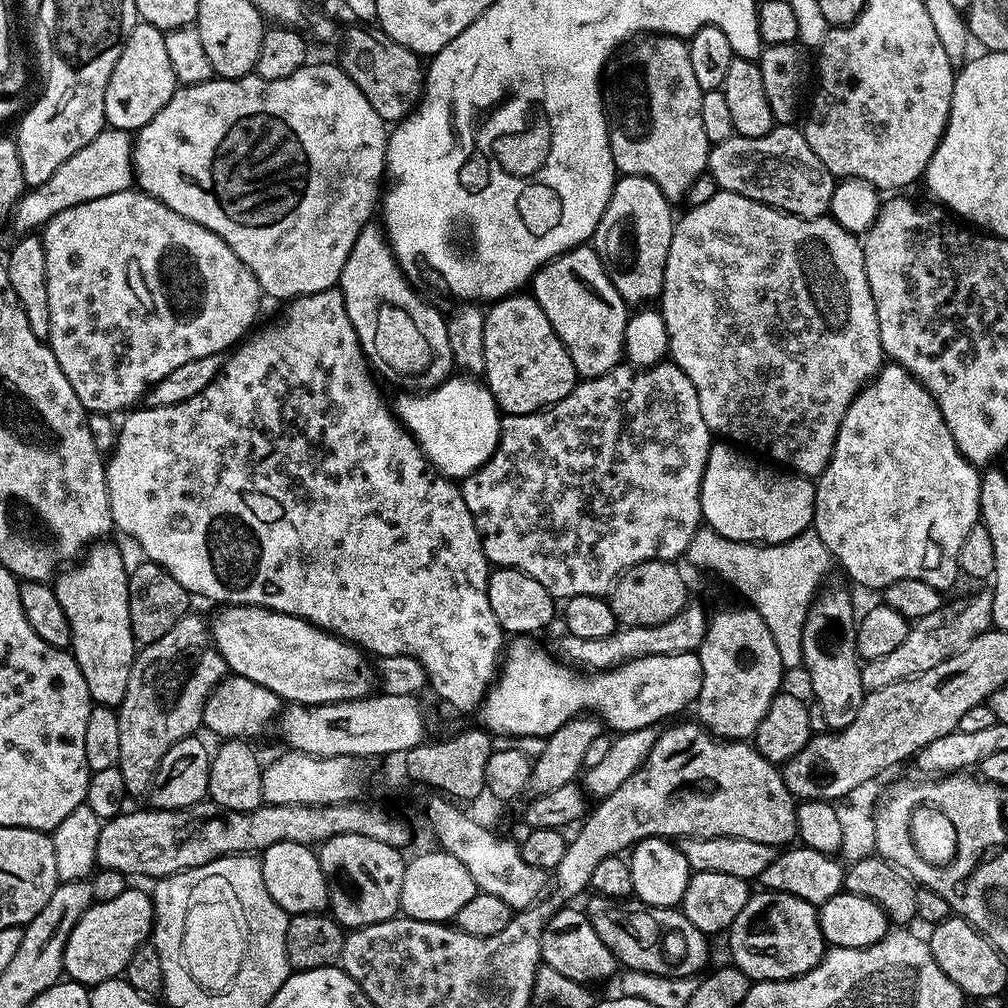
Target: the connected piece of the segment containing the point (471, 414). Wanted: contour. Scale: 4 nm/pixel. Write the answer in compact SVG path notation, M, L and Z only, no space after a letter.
M453 374L423 394L404 390L394 400L396 419L420 444L436 471L449 478L463 478L486 463L500 445L502 413L488 385L468 374Z

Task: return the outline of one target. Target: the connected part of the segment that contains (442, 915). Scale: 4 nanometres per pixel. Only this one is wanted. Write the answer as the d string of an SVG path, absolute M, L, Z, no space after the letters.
M443 850L424 852L407 861L402 874L402 898L400 899L400 912L412 920L434 922L442 924L455 921L458 910L470 902L477 894L474 878L470 878L470 870L454 858L454 854Z

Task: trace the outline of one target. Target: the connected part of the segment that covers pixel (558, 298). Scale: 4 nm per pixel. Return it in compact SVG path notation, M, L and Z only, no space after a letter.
M595 247L571 248L536 269L530 281L530 295L542 306L546 318L550 318L550 326L554 326L570 354L570 362L574 362L577 377L604 378L621 363L630 308L622 294L614 290L614 282L610 282Z

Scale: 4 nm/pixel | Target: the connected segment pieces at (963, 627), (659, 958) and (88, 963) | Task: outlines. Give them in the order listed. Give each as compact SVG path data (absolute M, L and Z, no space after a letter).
M984 588L979 594L958 598L950 604L945 603L934 614L928 614L925 618L915 621L911 625L905 641L893 653L863 663L861 674L865 691L881 689L893 685L894 682L925 673L926 670L933 669L946 658L961 652L974 637L980 636L991 627L992 606L991 591Z
M599 894L589 895L587 900L588 920L594 926L598 938L606 942L606 946L625 969L642 970L655 976L696 978L709 967L709 937L698 930L698 926L694 926L694 922L690 922L690 918L686 918L679 907L649 908L635 898Z
M129 886L110 902L95 901L78 918L78 926L70 930L64 951L64 976L85 986L117 979L134 958L134 950L149 943L155 918L151 895L136 886Z

